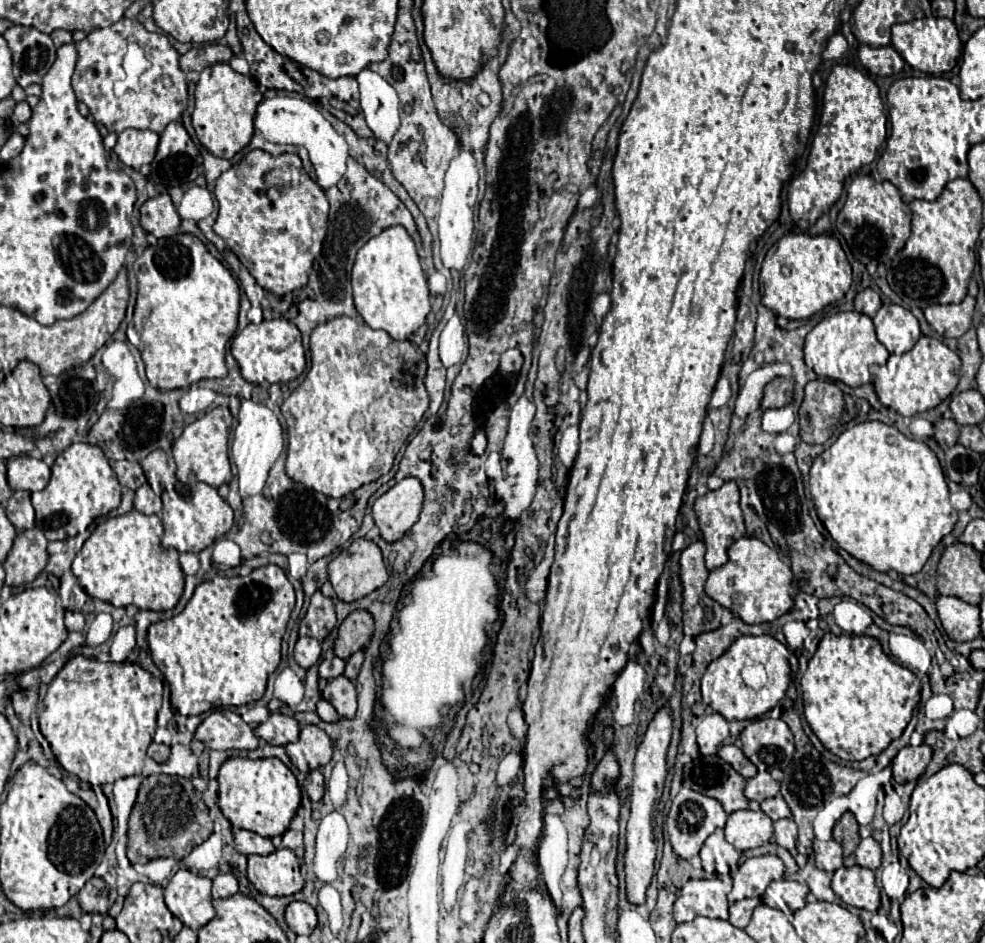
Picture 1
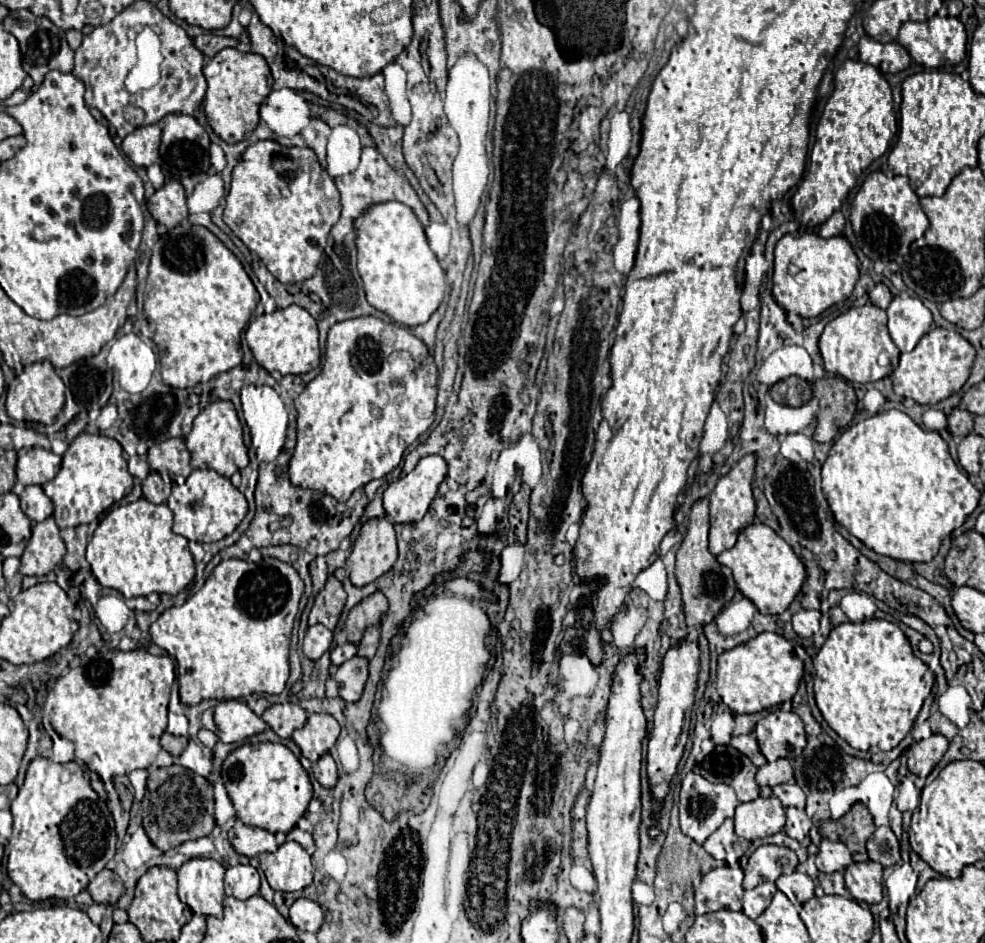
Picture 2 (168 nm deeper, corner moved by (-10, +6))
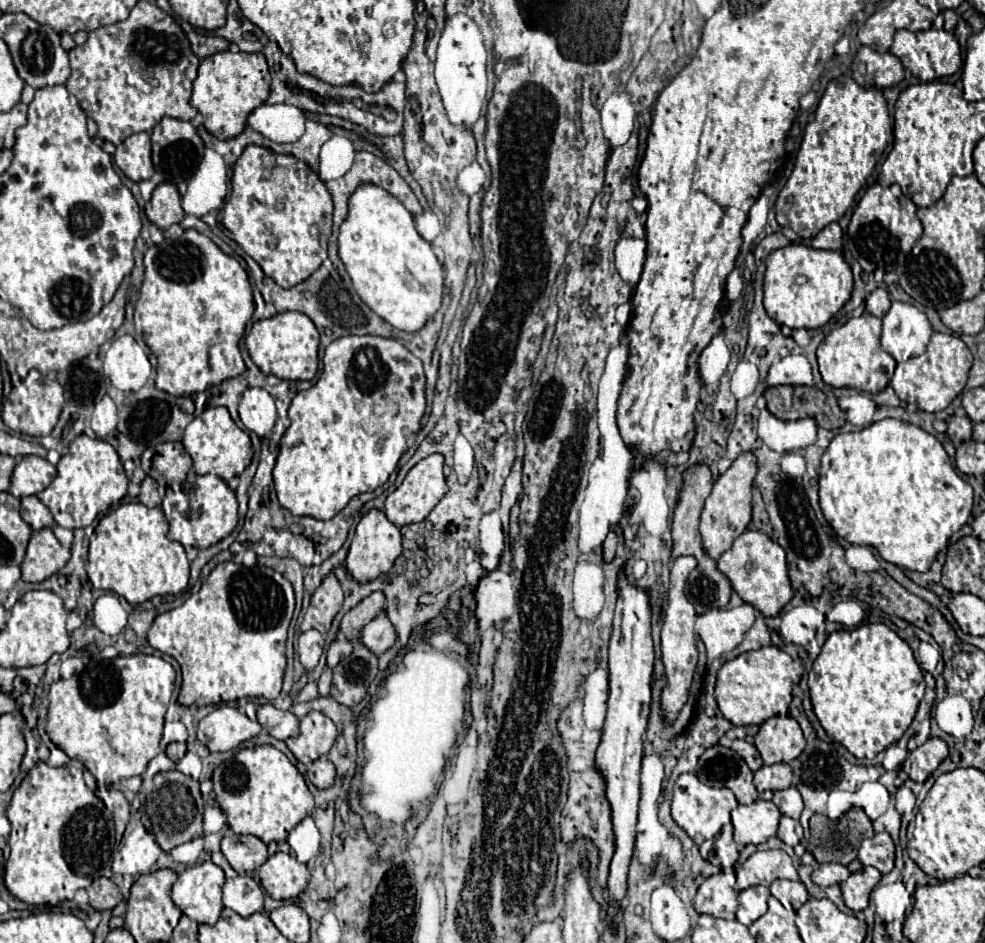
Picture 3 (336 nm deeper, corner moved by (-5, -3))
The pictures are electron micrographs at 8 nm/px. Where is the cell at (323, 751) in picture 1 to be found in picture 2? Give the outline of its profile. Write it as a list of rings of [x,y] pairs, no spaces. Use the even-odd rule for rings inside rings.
[[[310,714],[304,728],[294,730],[292,740],[298,742],[300,752],[316,762],[322,754],[326,754],[340,734],[340,724],[330,714]]]

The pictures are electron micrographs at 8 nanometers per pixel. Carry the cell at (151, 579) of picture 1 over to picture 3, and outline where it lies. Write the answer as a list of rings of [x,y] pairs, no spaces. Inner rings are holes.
[[[125,503],[119,505],[113,513],[105,515],[91,535],[89,557],[85,563],[85,571],[97,589],[109,589],[127,599],[129,605],[145,603],[155,595],[177,595],[189,583],[189,561],[181,543],[167,539],[169,523],[161,509],[149,509],[141,503]]]

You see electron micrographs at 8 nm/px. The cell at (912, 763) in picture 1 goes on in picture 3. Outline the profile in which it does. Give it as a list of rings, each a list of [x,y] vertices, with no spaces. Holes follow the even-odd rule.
[[[931,737],[925,745],[917,747],[915,751],[909,751],[903,771],[913,779],[913,781],[925,781],[937,767],[939,763],[947,757],[947,743],[939,737]]]

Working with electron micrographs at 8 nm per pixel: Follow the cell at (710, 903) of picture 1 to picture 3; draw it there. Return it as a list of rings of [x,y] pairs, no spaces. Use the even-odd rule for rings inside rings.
[[[734,869],[733,871],[721,870],[717,875],[711,875],[705,879],[693,899],[695,911],[711,917],[735,919],[735,911],[738,908],[737,893],[733,889],[735,882]]]

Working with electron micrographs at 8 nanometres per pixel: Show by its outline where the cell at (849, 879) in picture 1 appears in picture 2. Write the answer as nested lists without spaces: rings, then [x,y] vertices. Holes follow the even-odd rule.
[[[854,862],[844,872],[846,888],[854,900],[876,904],[882,900],[882,866],[878,862]]]

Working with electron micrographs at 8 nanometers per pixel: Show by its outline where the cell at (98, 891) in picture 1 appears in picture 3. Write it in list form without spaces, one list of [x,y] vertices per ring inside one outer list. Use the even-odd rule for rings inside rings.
[[[99,877],[97,881],[93,881],[93,885],[87,887],[87,893],[89,893],[91,907],[97,911],[113,909],[115,905],[119,905],[123,901],[119,887],[107,877]]]

